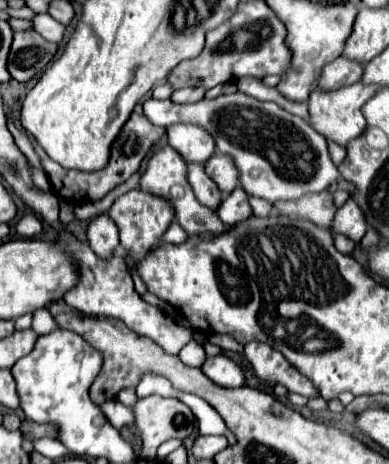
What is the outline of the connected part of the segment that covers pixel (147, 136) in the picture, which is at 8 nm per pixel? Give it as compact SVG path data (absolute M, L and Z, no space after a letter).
M131 113L129 121L123 125L117 141L113 143L111 147L111 159L107 163L105 169L101 171L93 171L93 173L83 173L83 171L75 171L75 181L71 179L71 171L63 169L59 163L53 163L49 157L45 157L43 149L35 147L35 151L39 153L41 157L41 163L45 167L45 173L49 175L49 181L53 185L53 191L55 195L59 195L61 199L65 201L71 201L75 205L81 205L81 203L93 203L93 201L99 201L101 197L105 197L111 189L115 189L117 185L125 183L137 169L139 169L139 163L143 161L143 157L147 155L147 151L165 135L165 129L163 127L155 127L153 123L147 121L145 115L139 115L139 113Z

